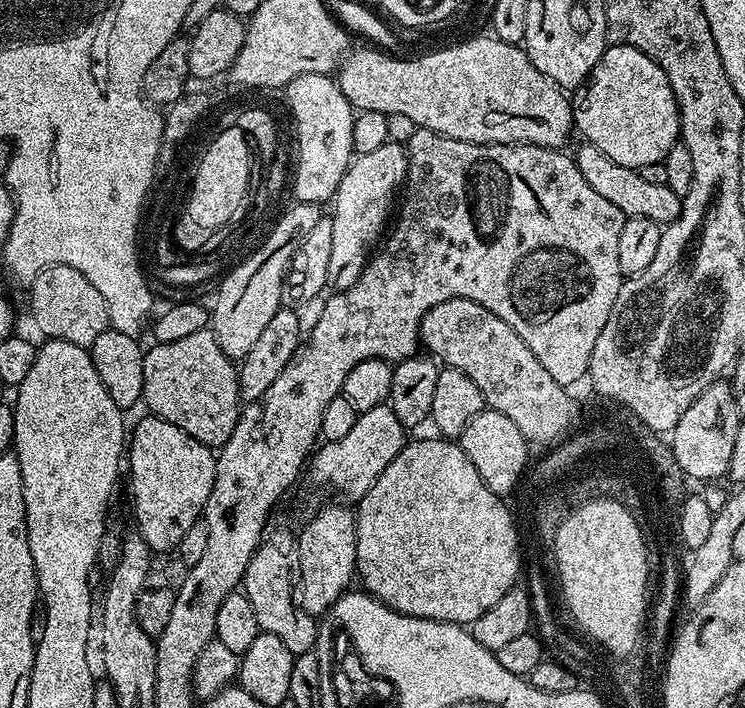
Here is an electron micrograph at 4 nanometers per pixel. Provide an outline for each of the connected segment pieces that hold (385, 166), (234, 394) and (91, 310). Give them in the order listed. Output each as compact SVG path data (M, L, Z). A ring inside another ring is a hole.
M391 142L378 146L378 150L371 154L356 156L348 165L346 174L342 174L342 182L330 204L334 239L330 250L327 287L332 292L345 292L362 274L370 259L370 249L385 231L388 211L391 208L393 211L394 200L392 204L391 196L401 191L407 175L408 153L405 145Z
M208 328L198 330L198 334L190 334L186 338L178 338L178 342L165 344L153 343L144 354L142 366L142 382L144 383L143 403L148 403L147 411L160 416L166 422L178 426L190 438L202 442L207 448L218 450L230 438L234 426L240 420L242 401L238 378L240 373L237 365L218 346L218 338Z
M55 264L42 270L32 280L32 320L41 332L41 337L49 340L65 340L78 346L91 349L94 338L110 327L106 298L98 294L98 289L82 270L74 270L74 266Z

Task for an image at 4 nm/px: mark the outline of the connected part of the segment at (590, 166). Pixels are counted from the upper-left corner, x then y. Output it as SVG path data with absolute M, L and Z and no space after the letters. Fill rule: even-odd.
M587 142L581 143L581 148L574 152L574 159L578 170L582 170L582 178L590 182L590 186L602 198L607 198L622 214L627 218L650 218L656 224L667 226L673 224L680 217L680 195L674 190L670 190L668 184L657 186L649 181L643 180L639 170L627 168L614 158L606 158L593 144Z

